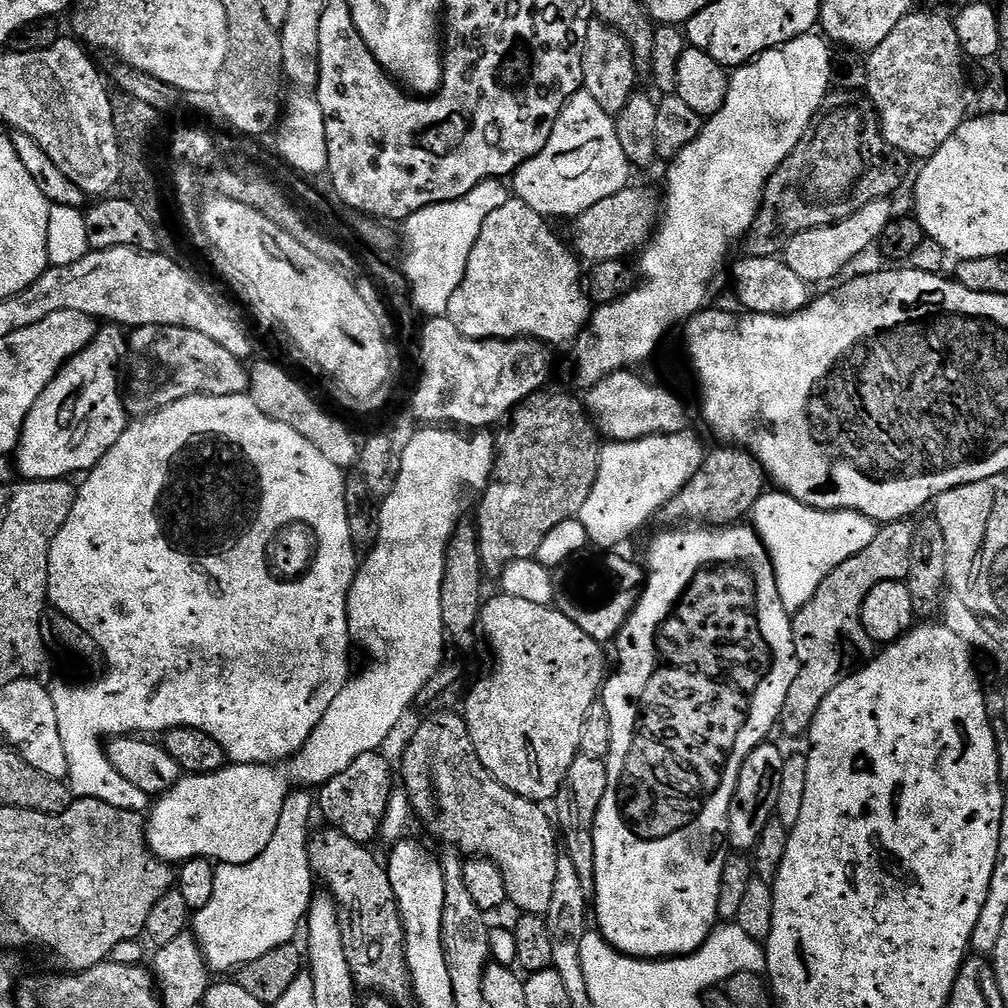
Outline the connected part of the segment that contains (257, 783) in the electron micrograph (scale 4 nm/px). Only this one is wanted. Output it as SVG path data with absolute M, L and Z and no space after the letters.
M233 763L219 772L185 775L151 809L146 824L149 848L169 862L207 858L221 864L245 864L258 858L274 838L282 806L290 795L287 774L276 768Z

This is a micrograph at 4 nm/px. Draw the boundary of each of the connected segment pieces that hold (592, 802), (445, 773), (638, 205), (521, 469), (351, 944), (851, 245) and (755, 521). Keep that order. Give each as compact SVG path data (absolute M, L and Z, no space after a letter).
M583 754L576 756L568 771L568 777L564 780L564 786L560 790L558 797L560 809L554 812L555 819L558 821L558 832L562 837L563 851L574 862L574 868L578 870L578 878L582 878L582 886L587 890L593 887L596 879L594 826L596 812L600 809L607 785L608 765L601 757Z
M459 711L456 712L436 712L429 720L424 720L416 728L416 733L412 736L412 741L408 744L408 749L404 752L404 757L400 760L400 768L398 764L398 776L404 779L402 784L403 791L408 794L408 801L412 803L413 813L421 820L430 831L436 836L445 836L449 840L451 847L457 853L463 854L465 857L485 856L487 860L492 860L502 870L502 878L506 882L508 890L508 904L516 907L515 910L520 914L529 916L545 916L550 910L550 898L554 894L554 874L558 874L558 862L562 855L561 849L558 847L558 832L554 827L554 820L551 815L548 816L543 812L541 805L535 800L527 800L518 794L514 794L514 790L510 790L506 786L502 786L502 782L498 782L498 778L494 778L494 774L490 774L490 770L486 770L486 766L482 766L482 762L478 758L478 754L474 750L474 742L470 738L470 730L468 723L465 722L463 715Z
M629 186L618 194L610 194L610 198L602 198L602 202L590 206L590 210L575 217L571 224L570 244L581 261L620 260L626 257L624 255L627 252L635 253L643 249L652 239L652 233L658 224L658 196L648 188Z
M564 392L544 395L528 397L511 413L512 425L496 450L491 483L480 498L480 513L474 524L480 541L480 567L485 573L500 574L510 563L533 559L544 538L553 535L559 524L569 523L578 516L598 476L602 440L588 417L585 401L575 400Z
M325 827L325 832L320 832L311 837L308 841L308 860L312 864L312 871L317 877L320 876L324 879L327 895L331 896L336 901L336 906L340 910L340 929L342 930L342 942L344 943L344 953L346 954L346 962L350 966L352 971L352 980L356 983L357 989L364 994L375 994L380 998L387 998L393 1002L399 1002L413 995L412 990L412 978L408 974L408 962L406 960L406 954L404 953L404 923L400 917L400 911L398 910L398 902L394 898L394 886L390 886L390 878L388 877L388 869L371 851L371 847L354 842L350 838L346 838L346 834L342 834L339 830L334 827Z
M888 198L868 202L837 224L811 228L792 236L784 247L783 261L809 286L834 279L855 256L862 255L871 244L873 247L879 241L882 230L886 230L894 215L891 202Z
M779 490L765 491L764 495L758 498L758 502L754 502L750 513L750 524L756 529L756 533L760 535L760 541L764 543L769 556L772 557L780 601L789 614L802 610L802 606L806 606L806 602L814 598L814 590L822 586L824 579L842 562L846 562L846 558L858 554L858 550L866 550L866 546L874 542L878 531L877 521L871 520L869 516L863 516L861 512L818 510L806 506L795 500L793 496L787 496Z

